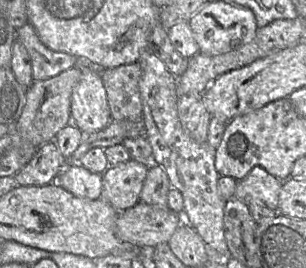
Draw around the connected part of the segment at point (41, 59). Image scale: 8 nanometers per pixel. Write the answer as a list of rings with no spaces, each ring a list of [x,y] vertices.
[[[30,23],[18,28],[16,34],[17,39],[24,45],[30,56],[34,81],[54,77],[80,64],[76,56],[53,51],[44,45]]]

